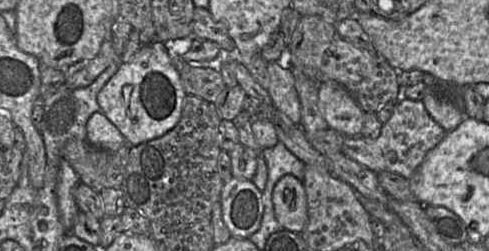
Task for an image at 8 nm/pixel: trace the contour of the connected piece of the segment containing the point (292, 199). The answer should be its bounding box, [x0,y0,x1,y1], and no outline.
[272,175,308,233]

